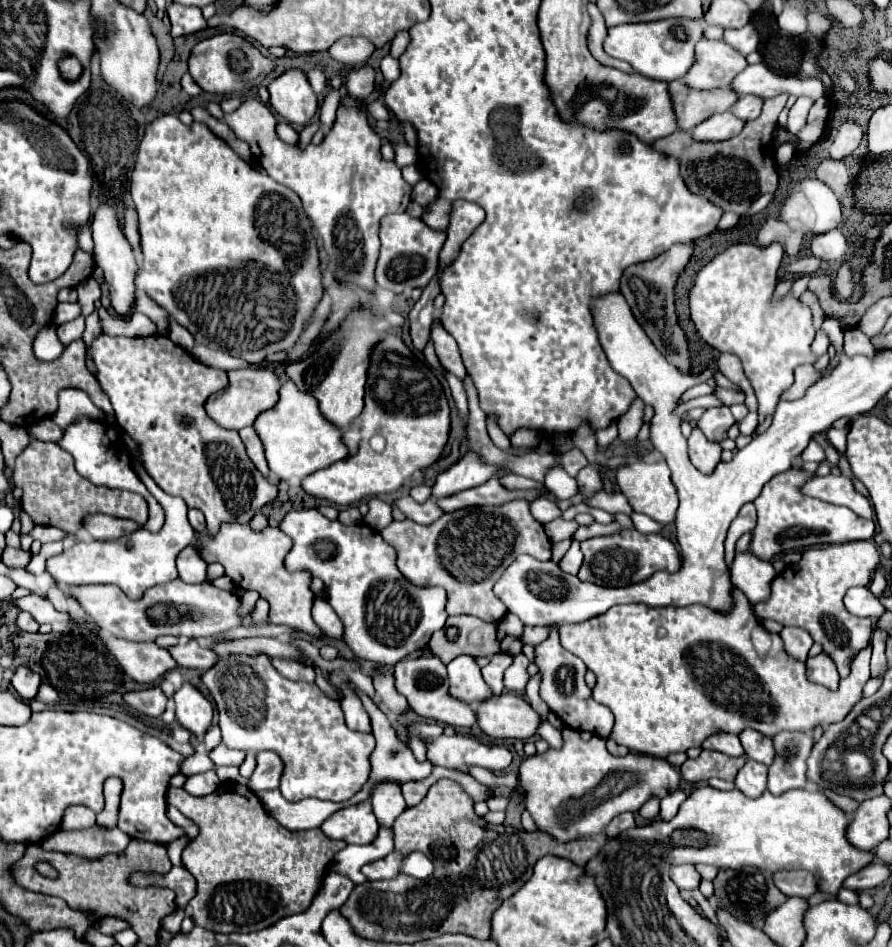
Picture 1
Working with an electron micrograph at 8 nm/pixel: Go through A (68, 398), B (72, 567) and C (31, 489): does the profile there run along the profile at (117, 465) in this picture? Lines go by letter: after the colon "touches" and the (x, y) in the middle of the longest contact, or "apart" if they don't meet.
A: touches (83, 415)
B: touches (145, 487)
C: touches (104, 485)

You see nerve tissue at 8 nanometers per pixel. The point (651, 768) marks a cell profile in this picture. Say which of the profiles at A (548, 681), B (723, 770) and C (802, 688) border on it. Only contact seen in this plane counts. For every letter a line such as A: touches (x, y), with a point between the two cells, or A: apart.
A: touches (572, 728)
B: touches (680, 773)
C: touches (648, 754)

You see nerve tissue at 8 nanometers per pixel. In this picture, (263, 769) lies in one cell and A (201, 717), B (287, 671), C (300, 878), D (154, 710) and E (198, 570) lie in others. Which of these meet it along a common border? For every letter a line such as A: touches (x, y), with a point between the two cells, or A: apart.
A: apart
B: apart
C: touches (250, 787)
D: apart
E: apart

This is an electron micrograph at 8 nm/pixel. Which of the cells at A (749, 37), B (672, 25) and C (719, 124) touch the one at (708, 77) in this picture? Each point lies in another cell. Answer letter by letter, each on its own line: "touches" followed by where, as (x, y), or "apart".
A: touches (733, 47)
B: touches (694, 58)
C: apart

